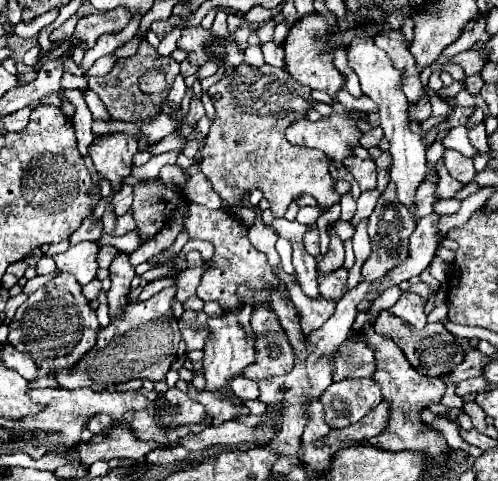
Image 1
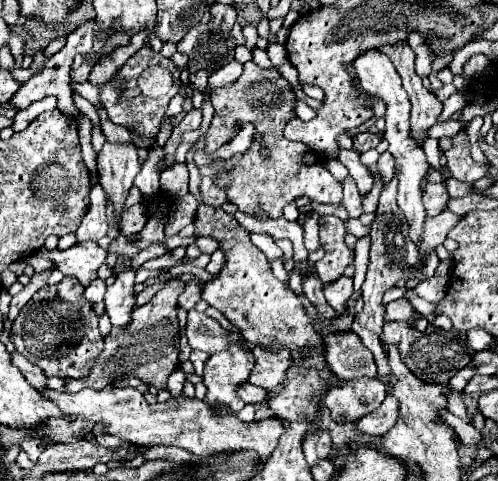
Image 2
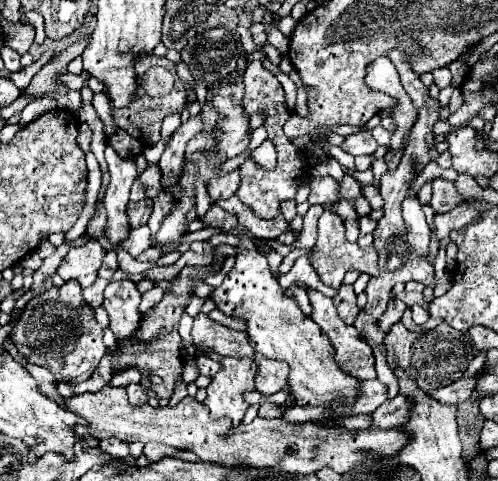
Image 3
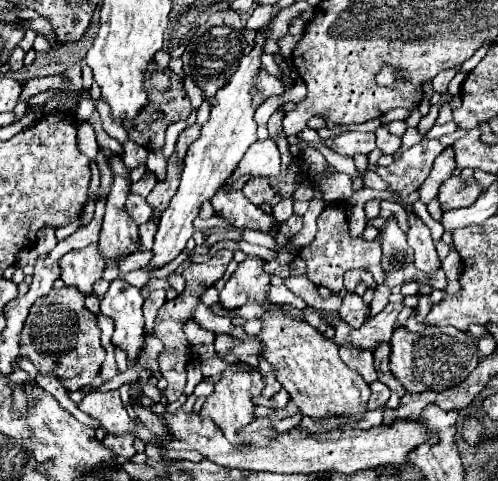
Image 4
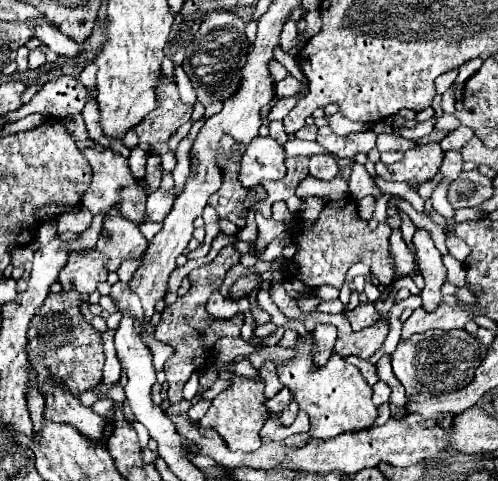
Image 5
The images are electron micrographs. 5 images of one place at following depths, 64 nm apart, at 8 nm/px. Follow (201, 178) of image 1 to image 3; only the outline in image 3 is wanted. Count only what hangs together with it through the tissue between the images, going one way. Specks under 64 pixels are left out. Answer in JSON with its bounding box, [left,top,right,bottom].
[208,170,240,202]

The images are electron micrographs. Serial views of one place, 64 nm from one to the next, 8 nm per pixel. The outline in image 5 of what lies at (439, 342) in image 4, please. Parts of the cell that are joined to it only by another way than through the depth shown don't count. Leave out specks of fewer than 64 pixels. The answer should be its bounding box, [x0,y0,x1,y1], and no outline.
[392,330,482,396]

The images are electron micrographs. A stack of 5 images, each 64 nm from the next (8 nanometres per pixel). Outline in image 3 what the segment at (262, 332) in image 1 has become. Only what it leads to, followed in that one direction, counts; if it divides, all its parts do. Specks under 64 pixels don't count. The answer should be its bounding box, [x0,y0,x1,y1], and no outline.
[254,354,288,394]

